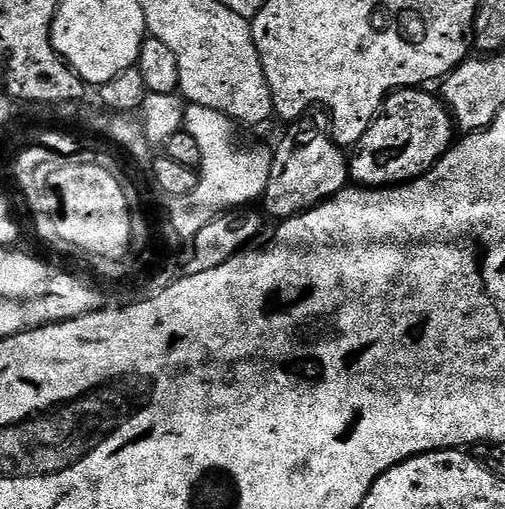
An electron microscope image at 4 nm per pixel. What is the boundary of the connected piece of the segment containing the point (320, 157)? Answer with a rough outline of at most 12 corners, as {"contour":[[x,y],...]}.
{"contour":[[328,133],[273,150],[264,213],[293,218],[350,182]]}

